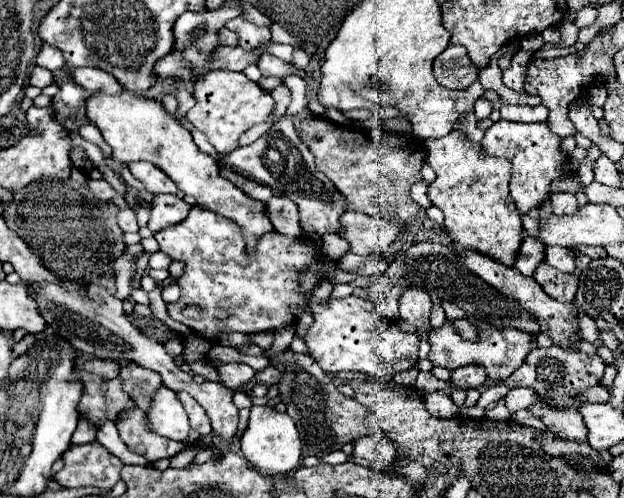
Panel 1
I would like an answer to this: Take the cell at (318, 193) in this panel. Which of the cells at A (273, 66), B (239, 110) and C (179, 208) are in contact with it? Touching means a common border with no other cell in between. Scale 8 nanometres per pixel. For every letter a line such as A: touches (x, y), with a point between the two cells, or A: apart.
A: touches (295, 76)
B: touches (231, 150)
C: apart

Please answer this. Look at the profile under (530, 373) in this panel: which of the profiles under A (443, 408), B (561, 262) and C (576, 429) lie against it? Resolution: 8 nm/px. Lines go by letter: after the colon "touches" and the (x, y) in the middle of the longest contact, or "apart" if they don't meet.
A: apart
B: apart
C: touches (557, 406)

